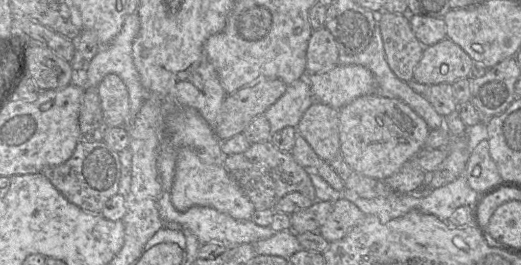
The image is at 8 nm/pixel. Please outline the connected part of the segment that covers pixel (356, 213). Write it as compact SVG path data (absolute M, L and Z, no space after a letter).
M340 198L333 203L331 214L318 231L329 243L334 242L345 237L365 216L354 203Z

